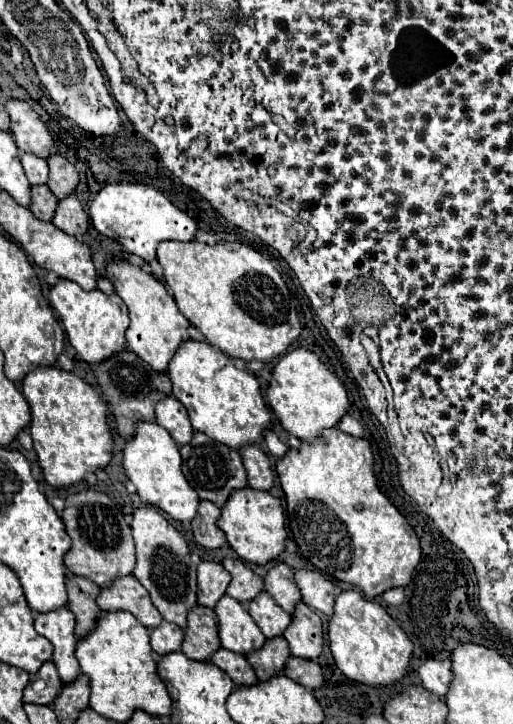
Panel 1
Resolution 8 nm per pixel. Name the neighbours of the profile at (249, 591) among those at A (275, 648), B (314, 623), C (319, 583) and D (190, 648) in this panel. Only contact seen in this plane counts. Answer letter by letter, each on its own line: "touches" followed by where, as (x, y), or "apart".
A: apart
B: apart
C: apart
D: apart

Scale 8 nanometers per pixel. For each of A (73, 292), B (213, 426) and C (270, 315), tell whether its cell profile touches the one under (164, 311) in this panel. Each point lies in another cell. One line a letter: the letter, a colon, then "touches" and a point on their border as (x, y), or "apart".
A: touches (127, 315)
B: touches (174, 353)
C: touches (176, 304)

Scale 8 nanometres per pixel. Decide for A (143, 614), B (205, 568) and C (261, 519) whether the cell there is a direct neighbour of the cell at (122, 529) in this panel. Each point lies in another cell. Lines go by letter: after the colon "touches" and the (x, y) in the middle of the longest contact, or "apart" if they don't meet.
A: touches (114, 579)
B: apart
C: apart

